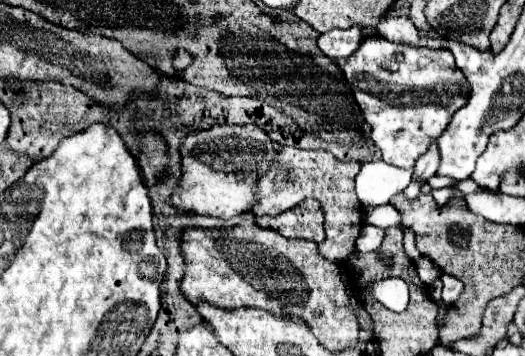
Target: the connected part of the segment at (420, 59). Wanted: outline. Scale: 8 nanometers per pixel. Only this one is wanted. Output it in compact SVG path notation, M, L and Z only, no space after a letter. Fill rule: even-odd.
M372 35L346 59L342 71L370 125L370 137L382 151L382 161L402 169L414 167L416 157L428 151L428 145L452 121L452 113L468 101L468 81L454 67L454 57L448 49L392 43L386 37Z

